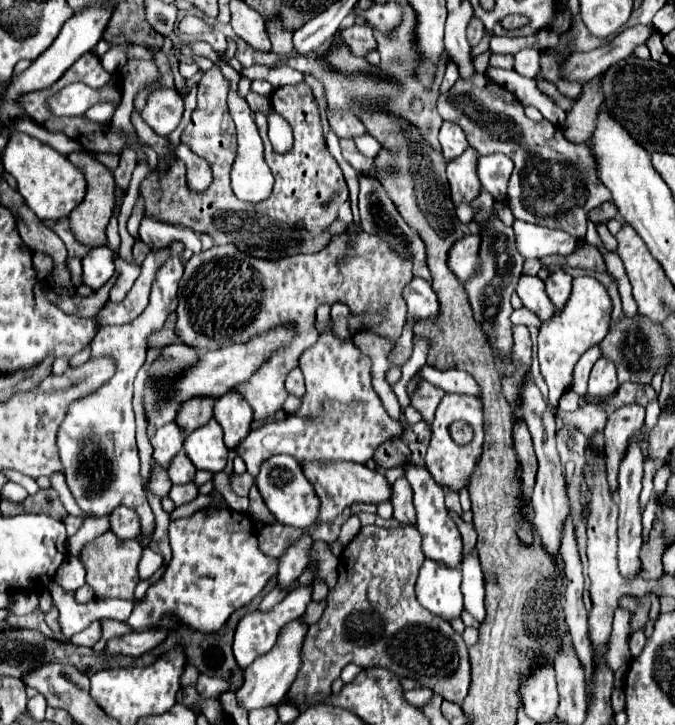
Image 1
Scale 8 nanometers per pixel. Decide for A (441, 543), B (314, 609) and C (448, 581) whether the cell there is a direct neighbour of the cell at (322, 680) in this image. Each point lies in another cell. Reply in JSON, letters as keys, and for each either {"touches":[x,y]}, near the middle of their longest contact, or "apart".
{"A":{"touches":[420,541]},"B":{"touches":[321,614]},"C":{"touches":[420,603]}}

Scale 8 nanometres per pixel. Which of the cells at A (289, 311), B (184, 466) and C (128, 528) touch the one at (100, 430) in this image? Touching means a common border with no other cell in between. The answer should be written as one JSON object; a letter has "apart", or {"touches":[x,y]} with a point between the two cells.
{"A":{"touches":[178,288]},"B":"apart","C":{"touches":[138,518]}}

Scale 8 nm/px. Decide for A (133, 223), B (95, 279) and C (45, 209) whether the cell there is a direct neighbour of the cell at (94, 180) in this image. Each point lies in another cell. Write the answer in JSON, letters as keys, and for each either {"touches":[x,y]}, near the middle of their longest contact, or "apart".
{"A":"apart","B":{"touches":[98,246]},"C":{"touches":[85,184]}}

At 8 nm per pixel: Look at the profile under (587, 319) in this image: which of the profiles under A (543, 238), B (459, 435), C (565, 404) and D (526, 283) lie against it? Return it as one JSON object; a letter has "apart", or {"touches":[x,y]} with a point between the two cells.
{"A":"apart","B":"apart","C":{"touches":[560,397]},"D":{"touches":[550,317]}}

